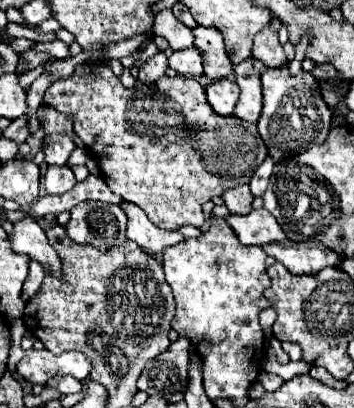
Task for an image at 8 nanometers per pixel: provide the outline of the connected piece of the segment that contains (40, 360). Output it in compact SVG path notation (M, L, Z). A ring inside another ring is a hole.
M29 349L17 365L17 373L33 385L45 385L47 379L51 379L53 375L73 375L75 379L83 381L87 379L89 371L91 363L83 353L77 351L65 351L61 355L55 355L47 349Z

